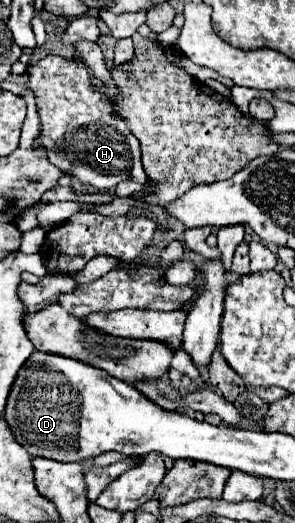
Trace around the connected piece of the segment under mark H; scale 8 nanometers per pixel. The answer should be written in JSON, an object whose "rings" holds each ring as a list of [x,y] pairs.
{"rings":[[[46,56],[30,68],[28,88],[36,94],[42,122],[36,144],[48,150],[54,166],[84,184],[96,186],[100,192],[108,192],[124,180],[148,184],[136,136],[124,120],[112,116],[112,106],[104,104],[104,96],[90,84],[88,70],[82,62]]]}

